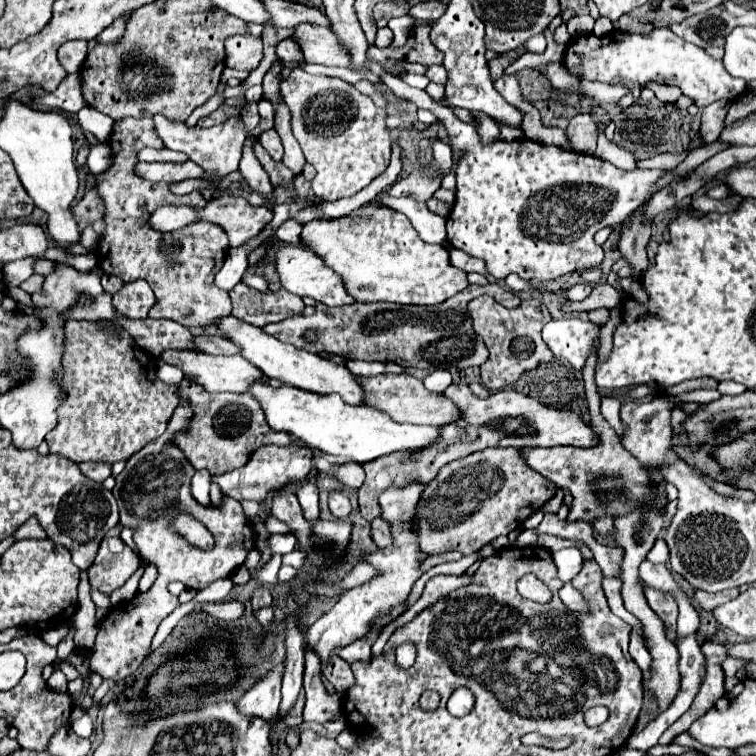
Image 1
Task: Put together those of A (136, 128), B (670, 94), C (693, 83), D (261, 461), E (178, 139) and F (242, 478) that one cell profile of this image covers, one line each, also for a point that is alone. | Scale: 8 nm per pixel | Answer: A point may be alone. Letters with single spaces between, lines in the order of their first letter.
A
B
C
D F
E

